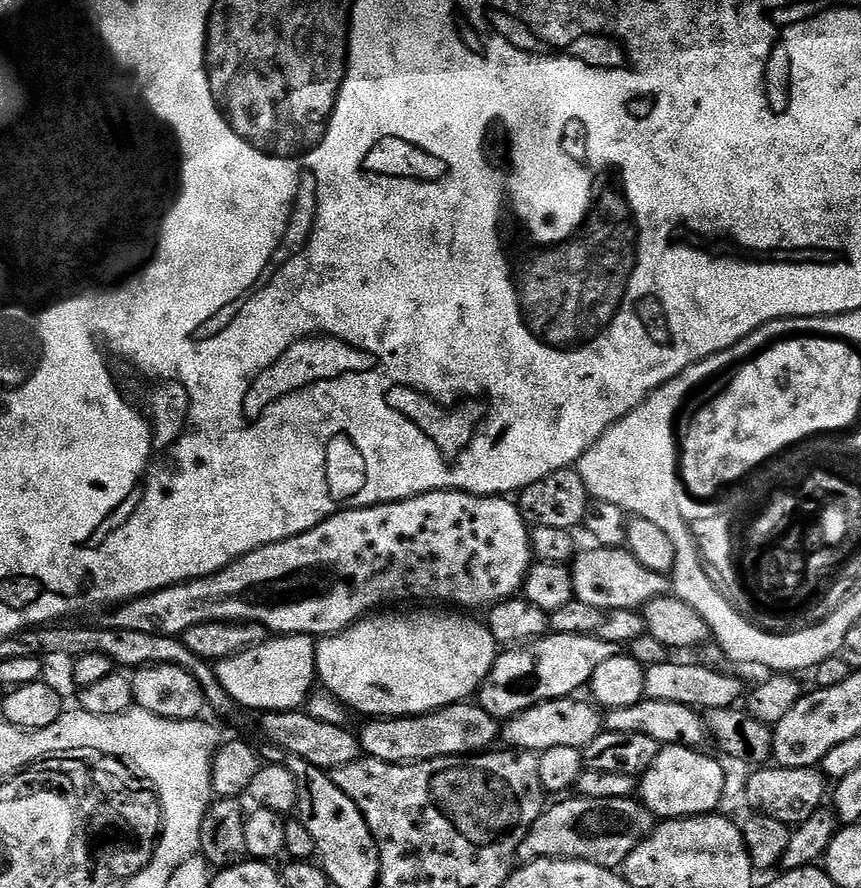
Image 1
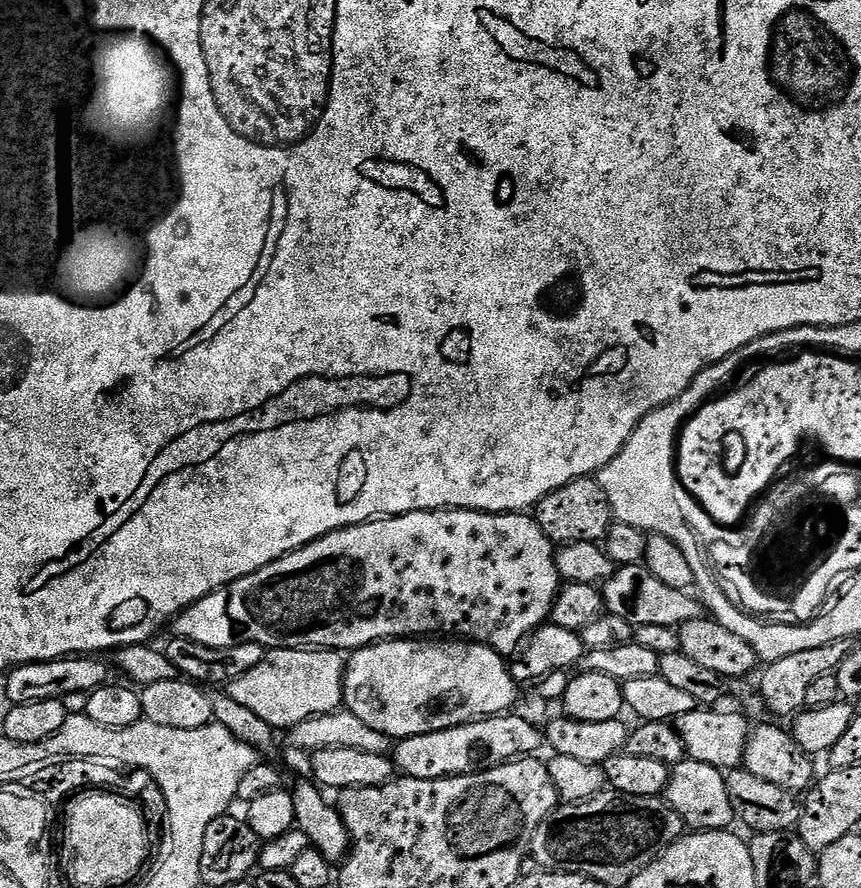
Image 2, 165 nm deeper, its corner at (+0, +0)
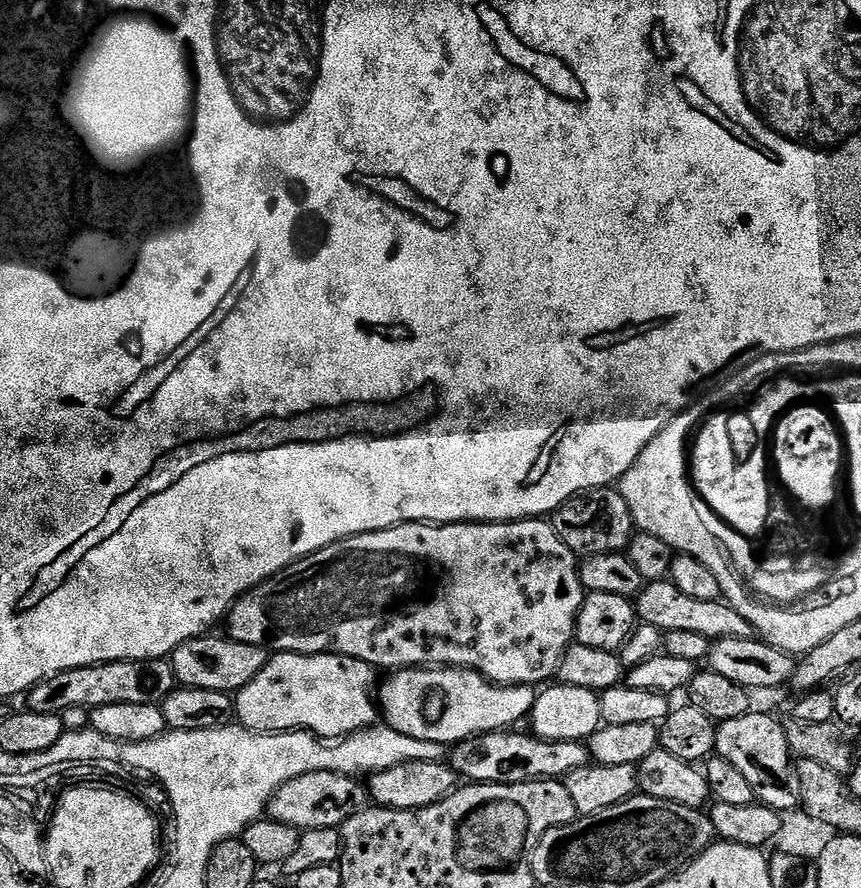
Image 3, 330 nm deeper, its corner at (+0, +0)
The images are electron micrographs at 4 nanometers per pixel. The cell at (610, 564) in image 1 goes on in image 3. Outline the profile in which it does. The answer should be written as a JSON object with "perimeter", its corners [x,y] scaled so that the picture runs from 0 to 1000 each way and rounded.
{"perimeter":[[[776,651],[749,657],[736,679],[742,702],[760,705],[772,714],[783,709],[798,709],[806,714],[815,714],[825,723],[830,723],[849,716],[868,721],[876,712],[873,703],[866,696],[862,696],[862,691],[857,691],[857,687],[852,687],[844,678],[815,678],[815,673],[801,673],[798,669],[792,669],[792,664],[787,664],[787,660],[783,660]]]}

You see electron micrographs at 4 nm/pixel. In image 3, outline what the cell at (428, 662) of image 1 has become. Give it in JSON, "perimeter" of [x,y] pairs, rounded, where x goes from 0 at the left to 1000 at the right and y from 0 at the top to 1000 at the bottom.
{"perimeter":[[[494,750],[460,755],[452,761],[439,775],[445,814],[462,827],[517,840],[603,816],[599,814],[617,803],[625,783],[621,774],[611,770],[573,770],[546,752]]]}

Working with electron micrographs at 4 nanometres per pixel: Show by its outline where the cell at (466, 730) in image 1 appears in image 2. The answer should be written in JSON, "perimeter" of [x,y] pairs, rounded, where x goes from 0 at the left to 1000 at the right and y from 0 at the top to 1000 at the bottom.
{"perimeter":[[[582,804],[580,806],[563,806],[561,811],[547,811],[544,815],[533,815],[518,822],[509,822],[499,827],[485,827],[463,834],[458,842],[458,860],[468,873],[487,878],[508,878],[519,874],[541,874],[546,869],[560,869],[569,865],[577,865],[591,856],[613,854],[630,842],[630,824],[621,820],[609,806],[599,804]]]}

